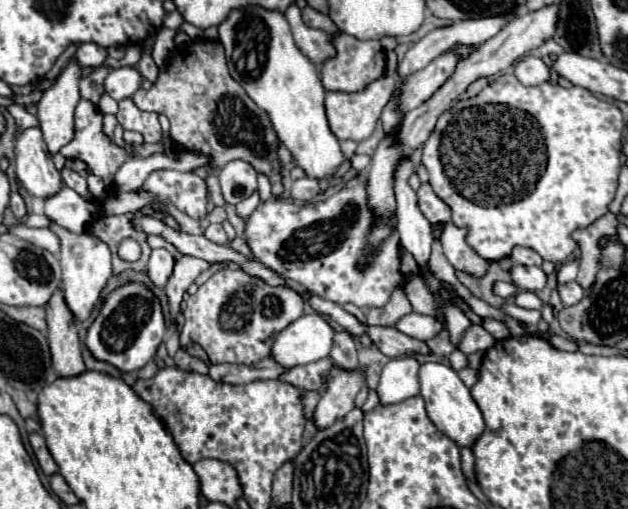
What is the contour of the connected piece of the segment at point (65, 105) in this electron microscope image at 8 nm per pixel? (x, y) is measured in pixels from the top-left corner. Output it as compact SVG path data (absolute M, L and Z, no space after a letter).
M69 59L55 83L43 91L43 97L37 103L39 127L51 153L57 153L73 139L73 111L81 99L81 73L83 67L75 59Z

